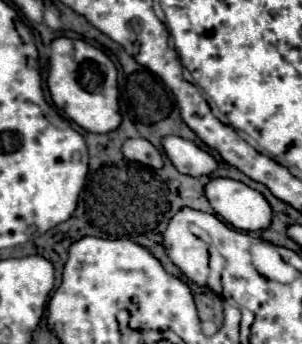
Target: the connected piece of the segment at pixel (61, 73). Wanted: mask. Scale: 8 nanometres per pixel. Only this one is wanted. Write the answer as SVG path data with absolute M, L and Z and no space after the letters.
M56 38L50 42L48 54L48 90L50 96L68 118L72 118L80 128L88 132L110 132L120 126L118 114L118 88L116 88L116 66L112 60L92 44L84 40L70 40L70 38Z

